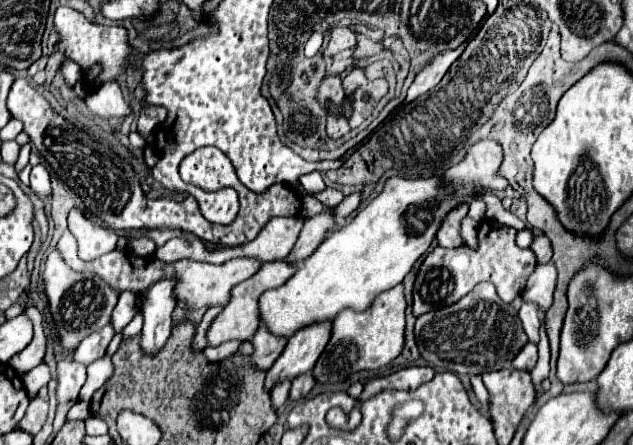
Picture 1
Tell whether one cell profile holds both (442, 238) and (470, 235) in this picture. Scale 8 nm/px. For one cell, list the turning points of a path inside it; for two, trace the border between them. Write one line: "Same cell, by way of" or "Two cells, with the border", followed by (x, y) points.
Two cells, with the border (464, 245), (464, 238), (460, 233), (460, 229), (462, 221), (465, 219), (465, 216), (468, 215)

